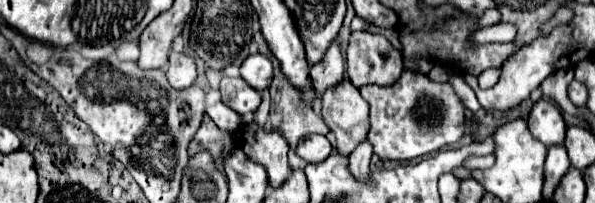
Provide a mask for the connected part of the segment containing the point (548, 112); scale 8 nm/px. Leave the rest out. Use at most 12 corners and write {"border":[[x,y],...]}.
{"border":[[538,99],[528,129],[546,147],[564,141],[560,107]]}

